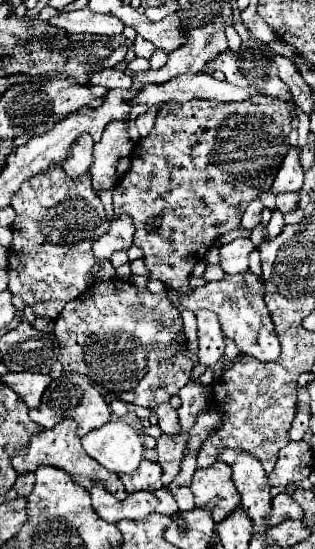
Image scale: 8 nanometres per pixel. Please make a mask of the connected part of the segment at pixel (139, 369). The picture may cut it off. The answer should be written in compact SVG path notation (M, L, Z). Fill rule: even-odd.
M112 278L112 280L94 280L92 282L92 286L82 294L82 296L78 296L78 298L74 298L74 300L70 300L66 306L64 306L64 310L60 312L60 316L56 318L56 322L54 322L54 336L56 336L56 340L60 342L60 356L58 356L58 360L62 362L62 368L64 368L64 372L76 372L76 374L84 374L84 376L88 376L90 380L94 380L94 384L102 390L102 392L106 392L106 394L112 394L112 396L116 396L118 400L124 400L124 402L130 402L130 404L138 404L138 406L146 406L146 408L154 408L154 406L158 406L158 404L162 404L165 402L169 402L170 398L174 396L174 394L178 394L178 390L182 388L182 386L186 386L188 384L188 380L190 380L190 372L192 372L192 368L198 364L198 356L194 354L194 352L190 352L188 348L186 348L186 340L184 340L184 328L182 328L182 316L180 316L180 312L166 300L166 294L164 292L160 292L160 294L150 294L146 288L136 288L132 282L128 282L128 280L120 280L120 278ZM180 340L184 340L184 346L174 354L174 352L170 352L170 348L172 346L176 346L176 344L180 344Z

